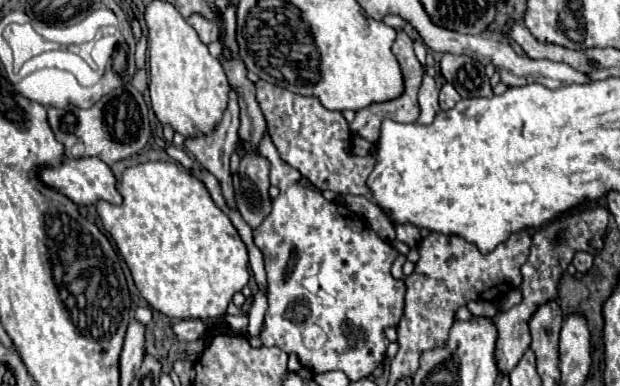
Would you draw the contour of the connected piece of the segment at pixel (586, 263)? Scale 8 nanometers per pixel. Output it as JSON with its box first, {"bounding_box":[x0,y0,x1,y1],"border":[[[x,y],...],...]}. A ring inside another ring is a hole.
{"bounding_box":[572,251,592,273],"border":[[[580,251],[580,253],[576,253],[576,255],[574,255],[572,265],[574,265],[580,273],[586,273],[586,271],[592,267],[592,255],[590,255],[590,253]]]}

